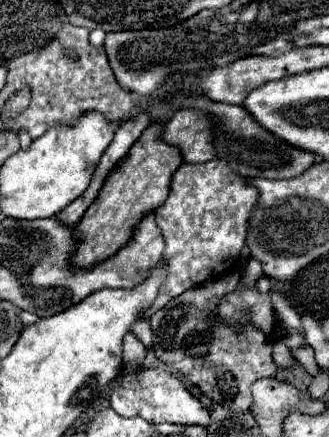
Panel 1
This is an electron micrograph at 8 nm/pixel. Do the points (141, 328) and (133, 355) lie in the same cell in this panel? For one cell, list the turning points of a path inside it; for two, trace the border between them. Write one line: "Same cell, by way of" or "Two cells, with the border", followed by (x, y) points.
Two cells, with the border (130, 332), (136, 335), (136, 337), (138, 337), (138, 339), (147, 348)

